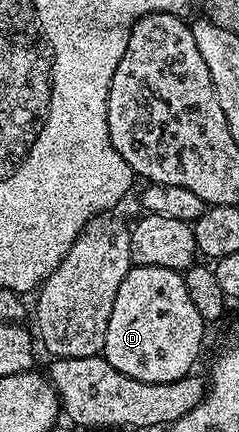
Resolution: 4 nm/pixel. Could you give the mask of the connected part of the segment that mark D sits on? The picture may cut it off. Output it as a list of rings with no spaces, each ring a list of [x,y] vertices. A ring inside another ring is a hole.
[[[133,265],[115,295],[103,356],[117,371],[132,379],[143,383],[171,383],[194,372],[193,364],[205,341],[205,329],[207,322],[201,318],[199,311],[195,311],[195,303],[191,303],[191,295],[187,295],[185,278],[178,270]]]

